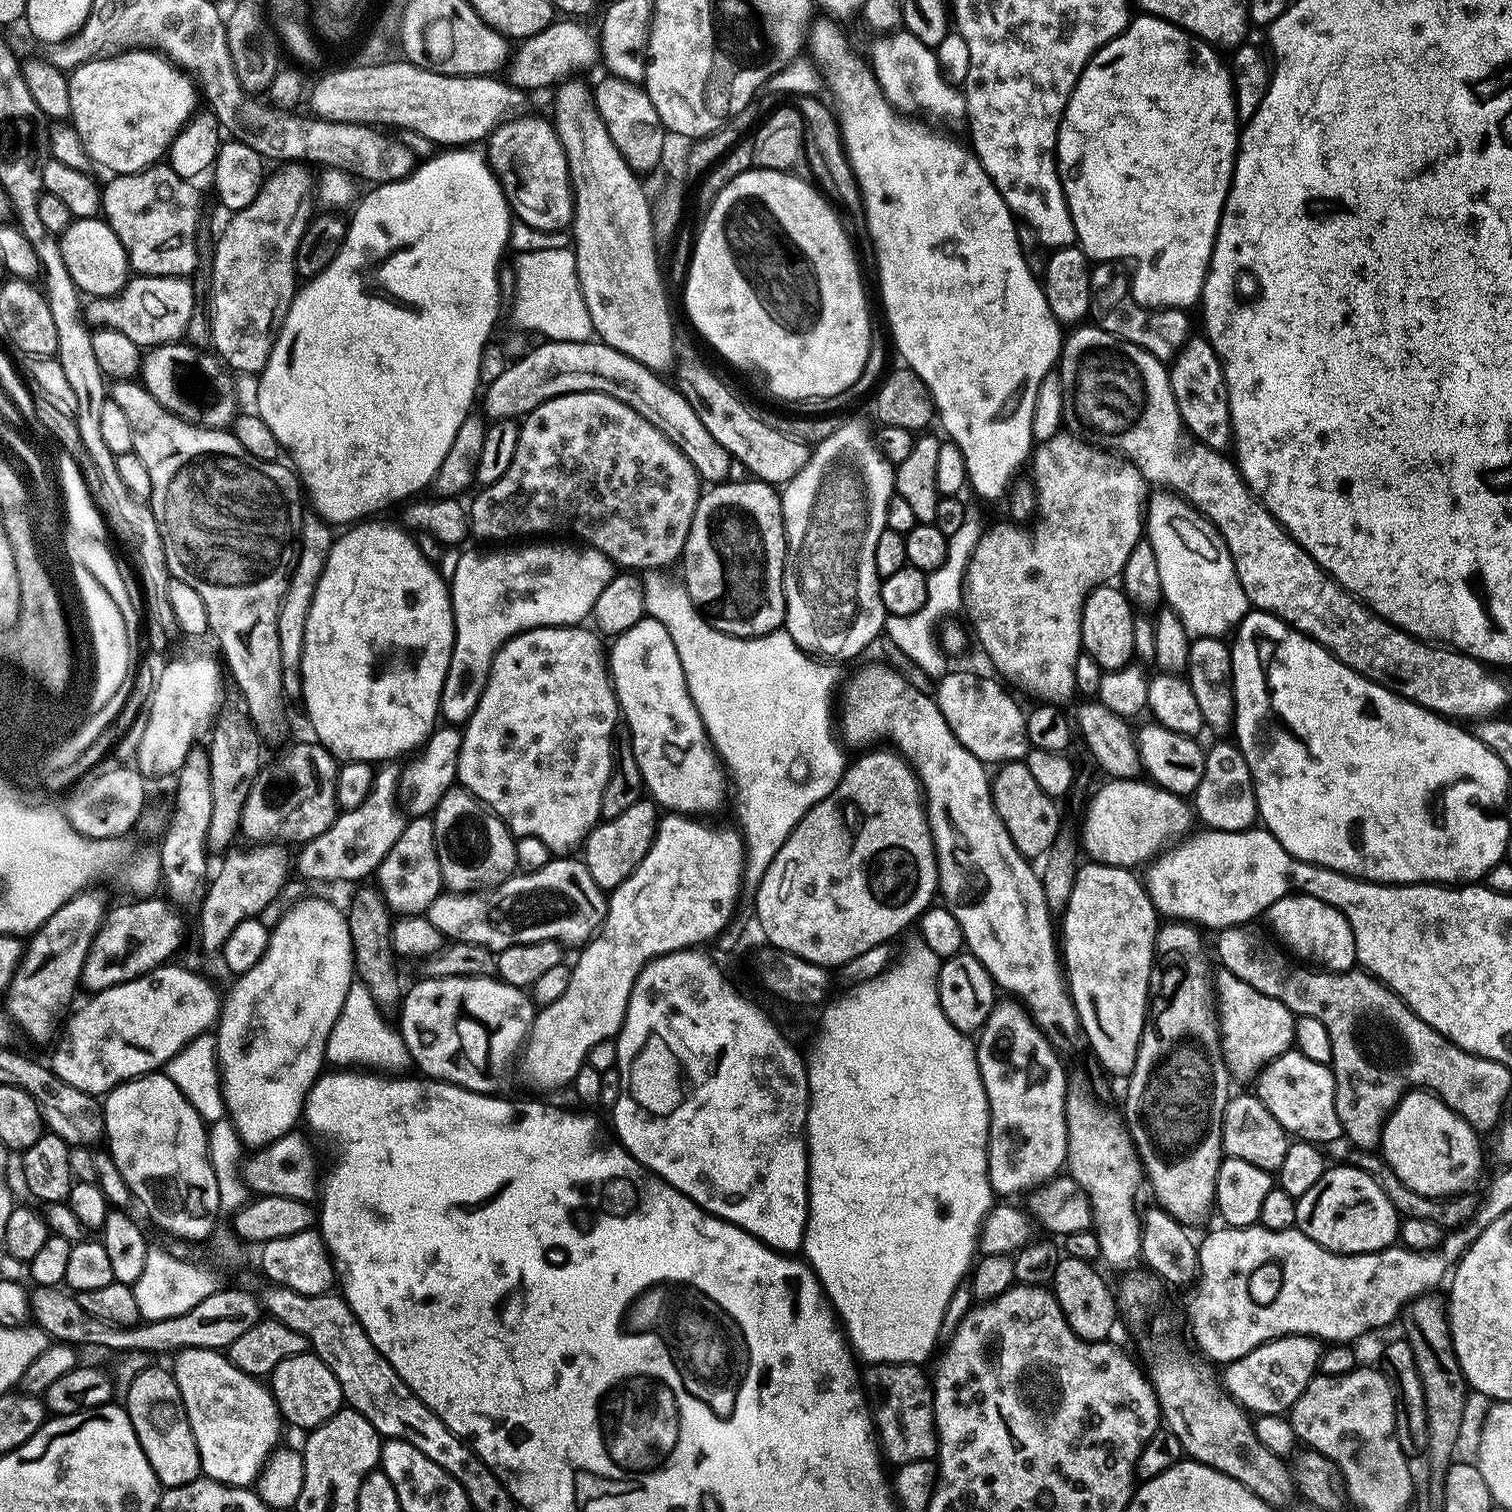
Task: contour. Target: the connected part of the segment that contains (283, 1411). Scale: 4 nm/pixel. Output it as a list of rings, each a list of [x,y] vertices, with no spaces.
[[[311,1350],[294,1354],[294,1358],[282,1358],[282,1362],[278,1362],[278,1366],[274,1366],[272,1371],[270,1391],[276,1399],[281,1417],[287,1423],[289,1420],[296,1428],[304,1428],[303,1430],[314,1429],[326,1422],[344,1404],[338,1378],[334,1378],[330,1366],[326,1366],[326,1362],[322,1362],[322,1358],[318,1358]]]

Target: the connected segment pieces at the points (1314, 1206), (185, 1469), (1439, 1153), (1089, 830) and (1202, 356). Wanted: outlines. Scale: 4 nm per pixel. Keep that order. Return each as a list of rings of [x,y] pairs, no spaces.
[[[1345,1162],[1341,1168],[1325,1167],[1324,1173],[1298,1197],[1296,1202],[1295,1227],[1306,1238],[1318,1242],[1331,1252],[1340,1252],[1343,1256],[1380,1252],[1397,1243],[1401,1217],[1396,1207],[1386,1198],[1382,1186],[1370,1178],[1362,1169]]]
[[[146,1367],[128,1383],[125,1392],[128,1393],[122,1399],[122,1406],[128,1411],[134,1434],[138,1434],[138,1446],[142,1446],[142,1454],[146,1454],[146,1462],[150,1462],[150,1470],[154,1470],[161,1485],[165,1489],[177,1488],[197,1479],[201,1475],[198,1446],[171,1371],[167,1367]]]
[[[1408,1092],[1384,1121],[1379,1151],[1410,1190],[1423,1196],[1447,1198],[1467,1193],[1480,1176],[1481,1137],[1433,1092]]]
[[[1112,778],[1104,783],[1108,784],[1102,785],[1093,794],[1084,812],[1082,852],[1088,855],[1085,857],[1089,861],[1129,870],[1135,869],[1135,864],[1147,865],[1156,853],[1183,837],[1189,831],[1187,828],[1192,820],[1194,824],[1194,812],[1185,797],[1175,796],[1173,792],[1140,778]]]
[[[1193,335],[1172,357],[1168,368],[1174,402],[1180,411],[1180,423],[1196,435],[1195,439],[1215,452],[1224,452],[1232,443],[1232,419],[1224,371],[1212,344],[1203,335]]]

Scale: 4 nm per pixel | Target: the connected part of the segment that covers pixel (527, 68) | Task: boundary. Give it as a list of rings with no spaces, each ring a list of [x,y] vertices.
[[[576,20],[561,21],[553,21],[546,30],[528,36],[515,47],[504,72],[507,83],[523,92],[546,88],[550,85],[553,87],[570,75],[579,73],[576,71],[582,70],[594,62],[597,63],[599,43],[593,31],[591,34],[580,25],[583,23]]]

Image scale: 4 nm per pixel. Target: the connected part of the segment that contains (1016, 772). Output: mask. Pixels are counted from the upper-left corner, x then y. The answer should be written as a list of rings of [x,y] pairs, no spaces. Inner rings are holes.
[[[1001,763],[991,777],[992,801],[998,810],[998,818],[1002,818],[1002,826],[1006,826],[1006,834],[1018,846],[1018,850],[1029,858],[1043,857],[1046,850],[1060,833],[1060,808],[1057,801],[1031,776],[1027,763]]]

